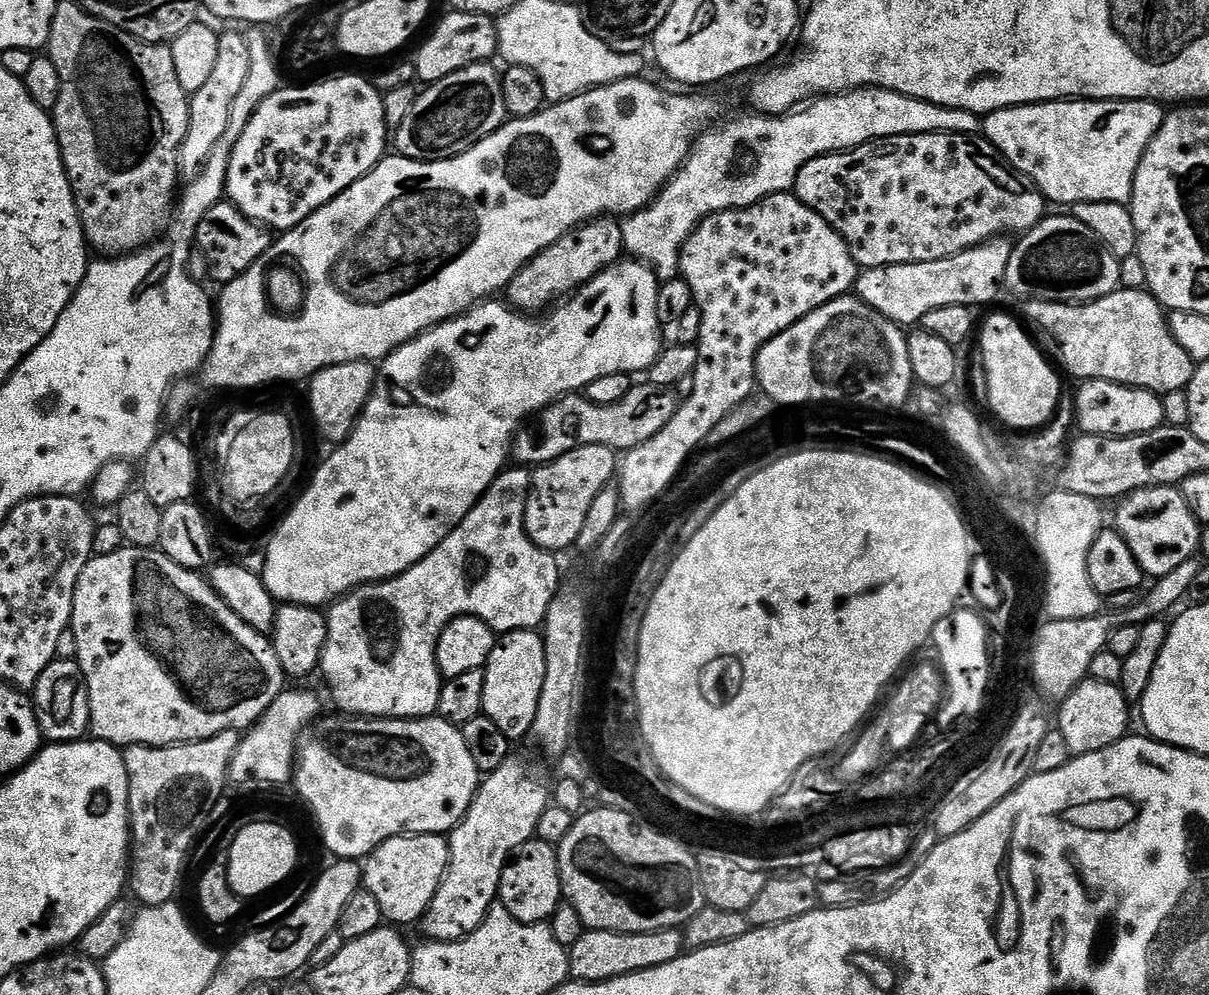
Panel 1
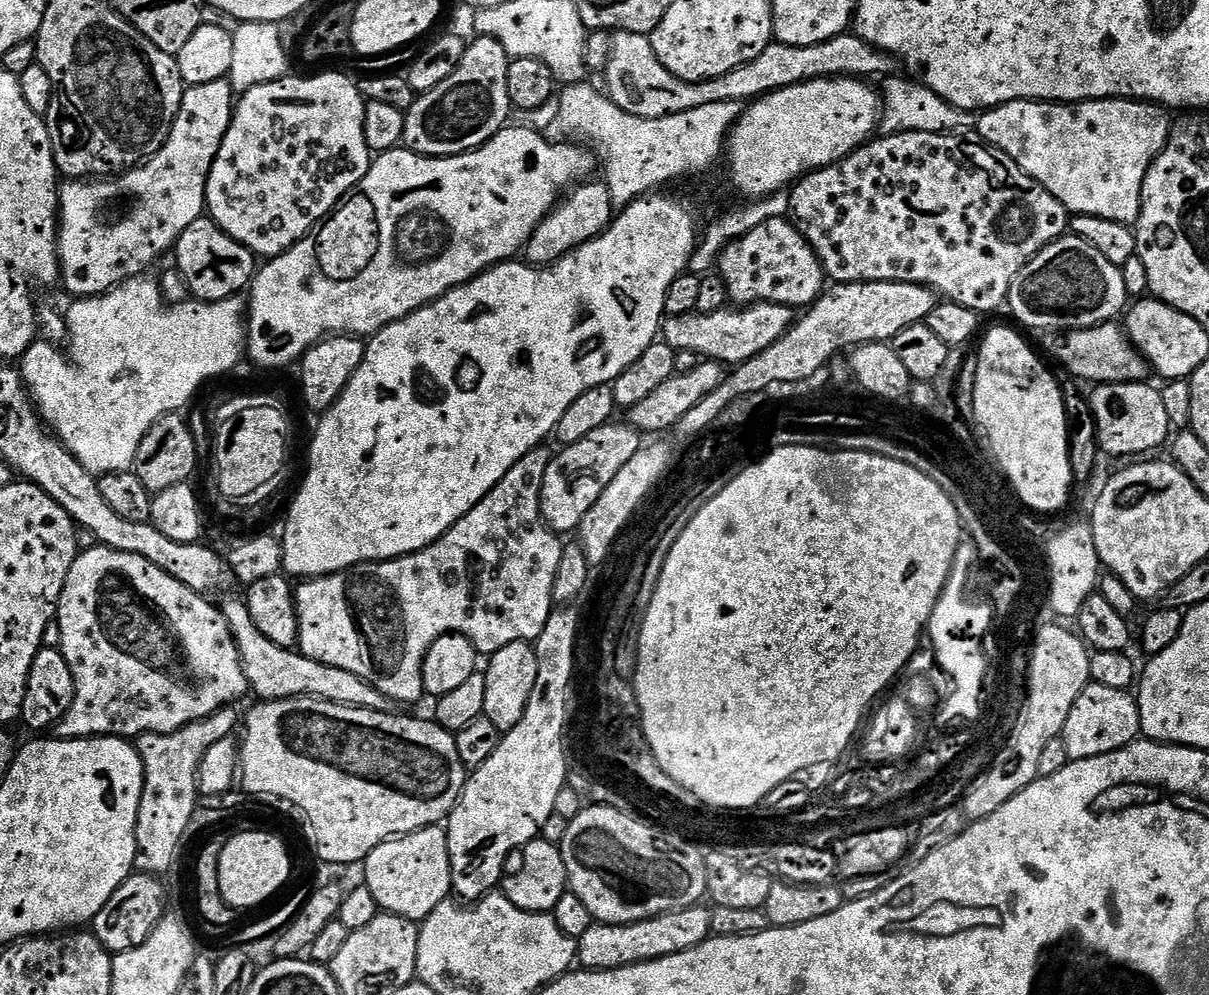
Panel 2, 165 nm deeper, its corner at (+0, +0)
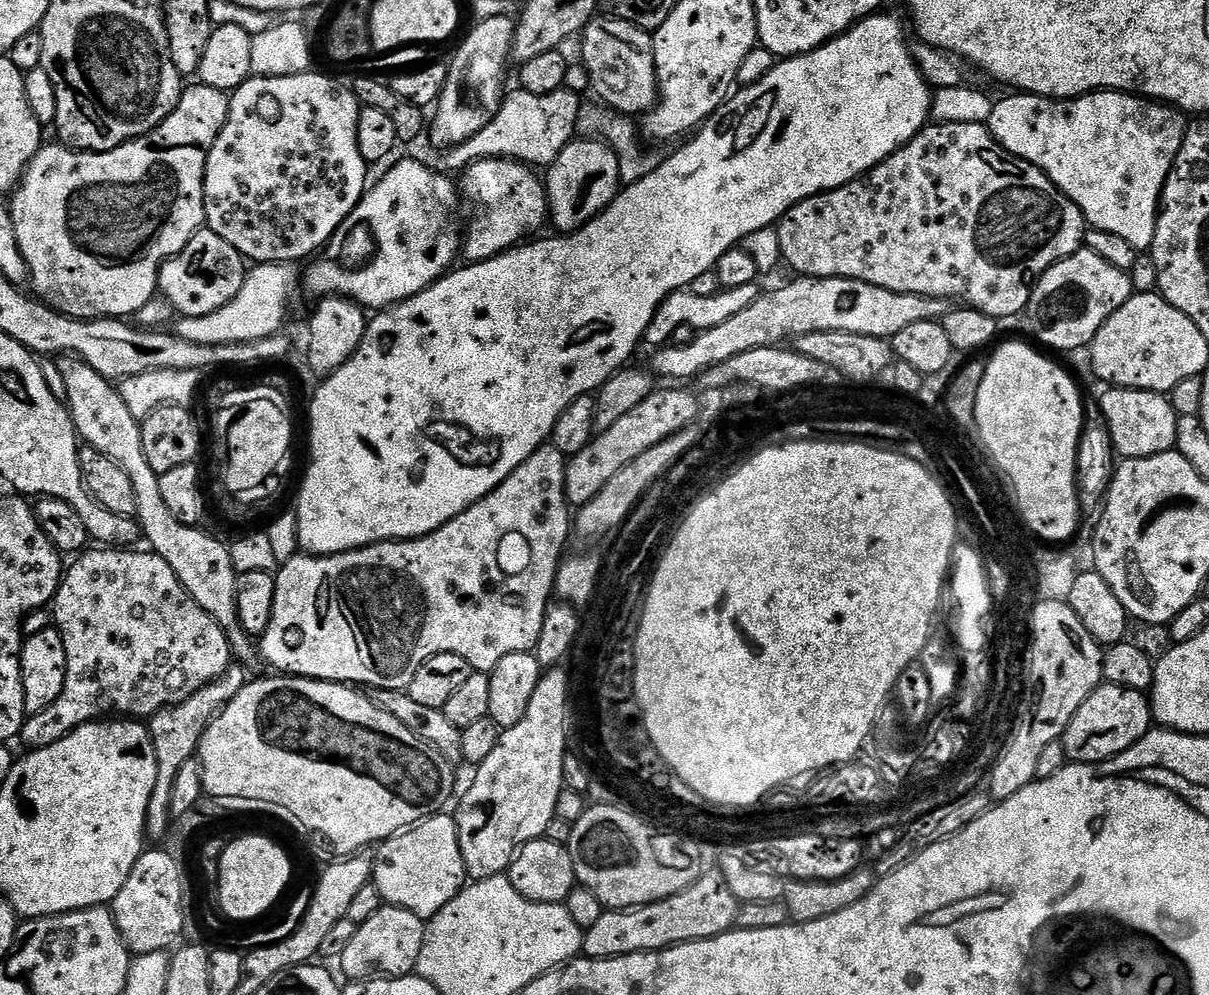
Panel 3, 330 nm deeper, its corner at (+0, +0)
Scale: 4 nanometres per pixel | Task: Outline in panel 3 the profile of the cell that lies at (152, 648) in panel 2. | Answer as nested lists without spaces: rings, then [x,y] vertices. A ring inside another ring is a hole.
[[[104,546],[96,550],[100,552],[92,551],[88,550],[77,555],[73,559],[76,561],[67,565],[60,582],[60,589],[56,592],[54,627],[62,634],[62,642],[66,646],[66,658],[68,659],[66,686],[62,690],[62,694],[58,694],[58,698],[54,702],[50,702],[50,706],[46,706],[46,710],[25,719],[18,740],[19,743],[24,743],[25,749],[28,750],[54,746],[54,742],[66,738],[76,728],[99,721],[101,718],[111,717],[113,714],[119,714],[124,718],[147,718],[172,704],[186,702],[186,698],[190,698],[190,694],[198,694],[198,690],[202,690],[202,686],[217,680],[234,660],[232,647],[228,644],[222,626],[218,626],[218,622],[214,622],[214,618],[210,618],[210,614],[206,614],[206,610],[202,610],[202,606],[198,606],[198,602],[194,602],[194,598],[190,598],[190,594],[182,586],[178,574],[174,574],[174,570],[170,570],[170,565],[161,556],[151,550],[132,552],[136,550],[117,550],[112,546]]]

